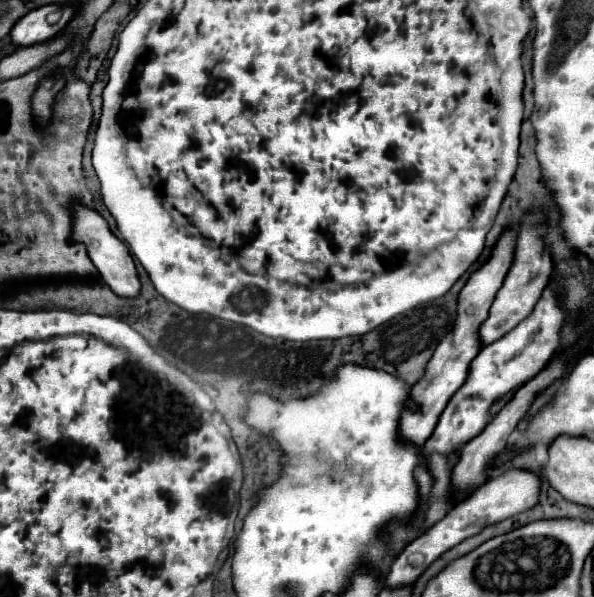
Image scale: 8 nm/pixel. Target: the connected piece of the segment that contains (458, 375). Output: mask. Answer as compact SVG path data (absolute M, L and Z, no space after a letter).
M507 228L501 238L497 240L493 252L489 258L471 274L463 290L459 292L459 306L457 306L457 322L447 336L437 344L433 358L427 364L427 372L423 374L423 380L419 380L411 390L411 400L417 404L419 410L403 410L399 416L399 438L403 442L409 442L413 446L423 446L425 440L435 430L435 424L445 410L451 396L465 384L469 376L469 364L479 354L479 338L477 330L481 322L489 316L491 300L495 300L495 292L499 290L499 284L503 284L503 276L507 276L507 268L511 268L511 256L515 252L515 240L517 240L517 228Z

